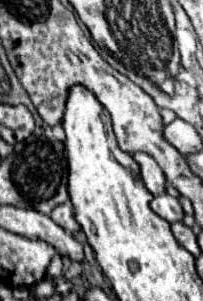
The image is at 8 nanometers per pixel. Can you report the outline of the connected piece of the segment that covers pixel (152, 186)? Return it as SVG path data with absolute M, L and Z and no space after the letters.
M136 152L134 160L140 164L140 172L142 172L142 180L146 188L154 196L160 196L166 190L166 176L162 168L156 164L156 160L150 154L144 154L144 152Z

